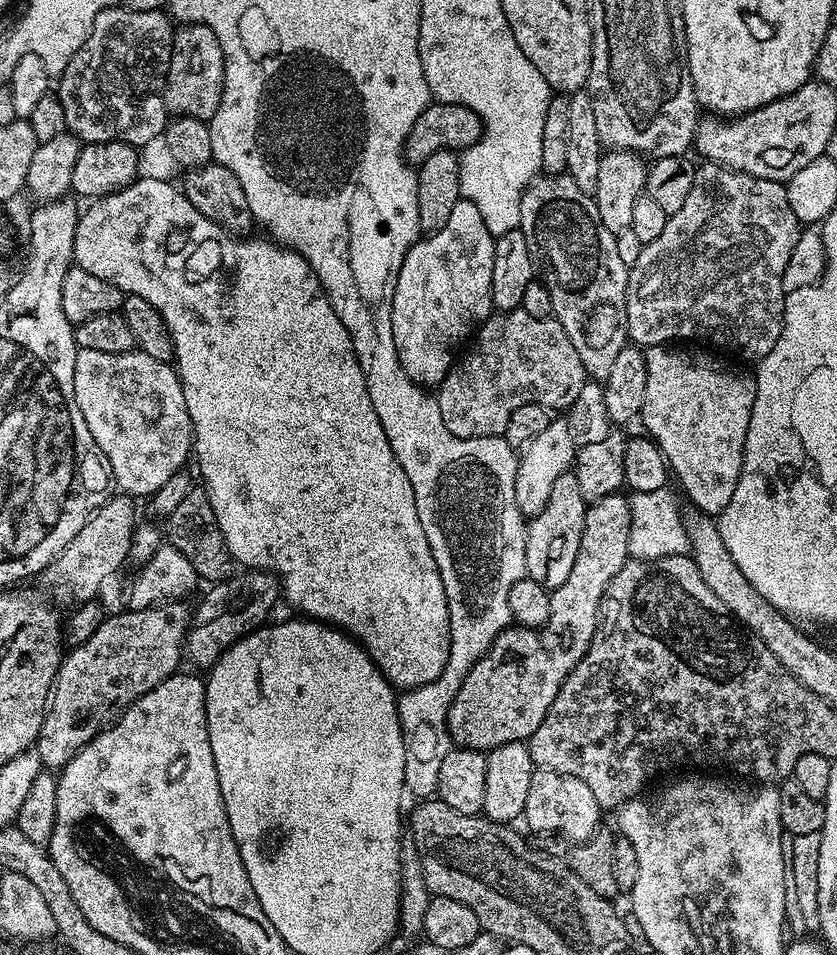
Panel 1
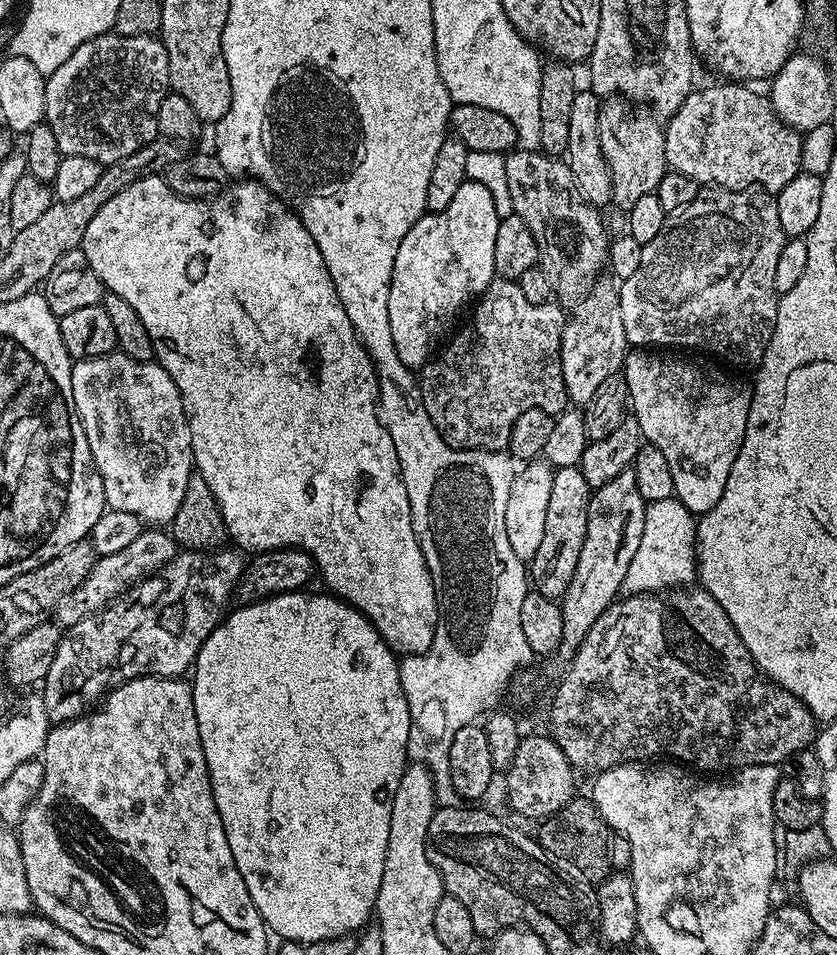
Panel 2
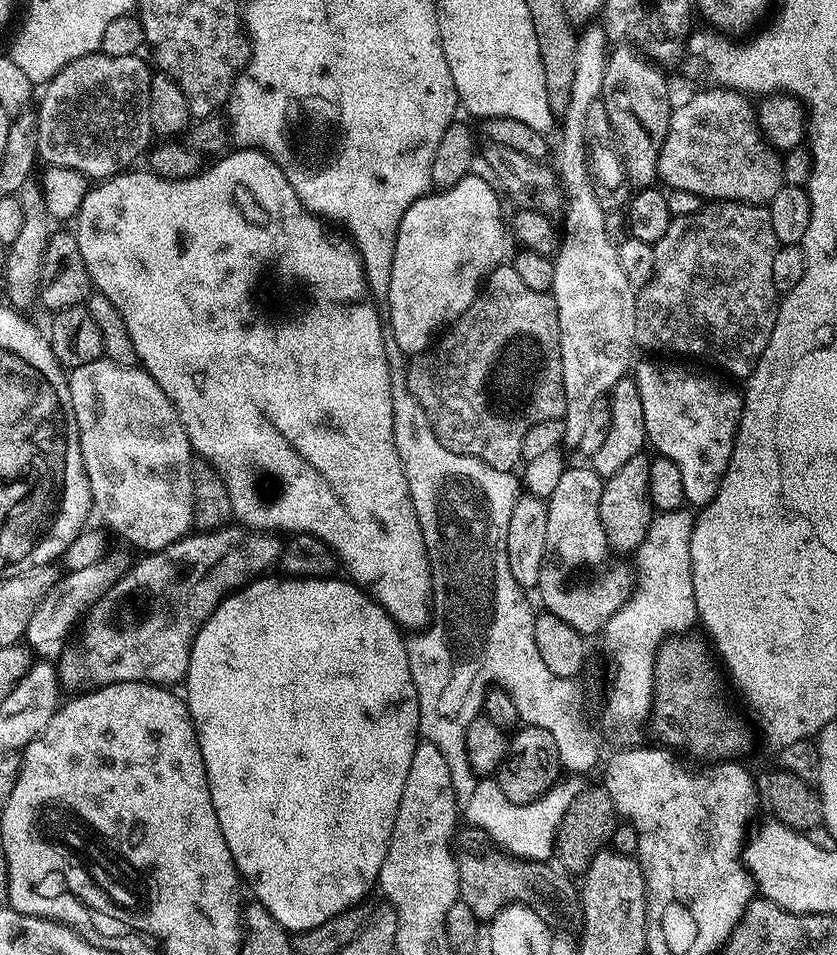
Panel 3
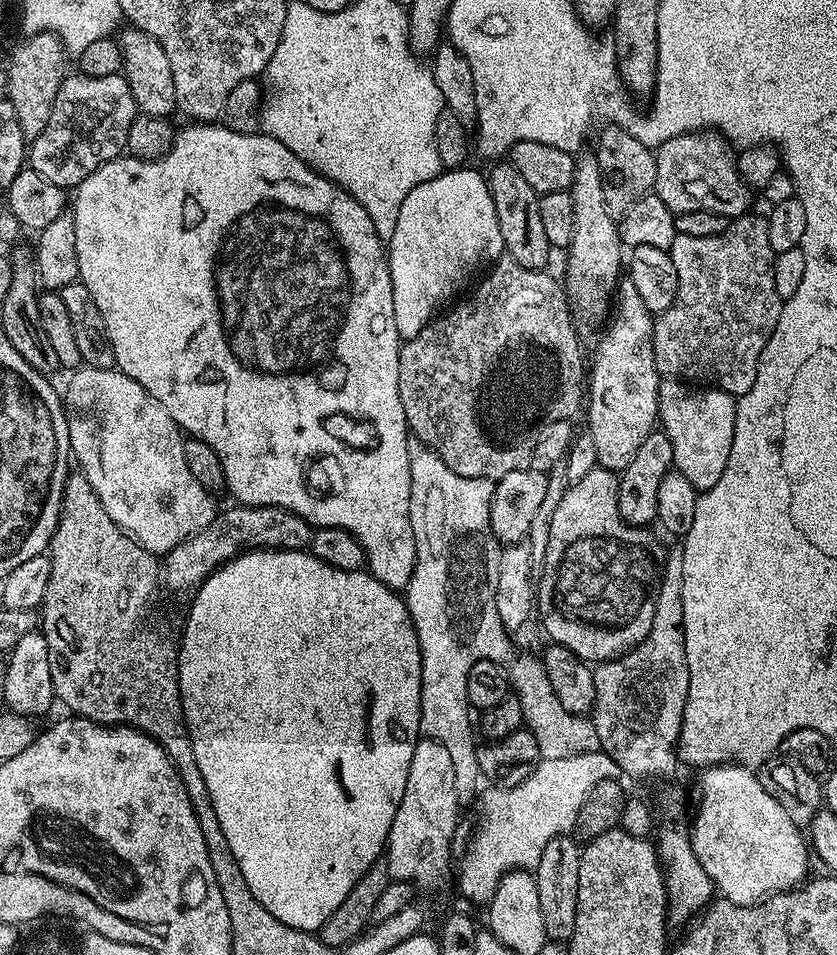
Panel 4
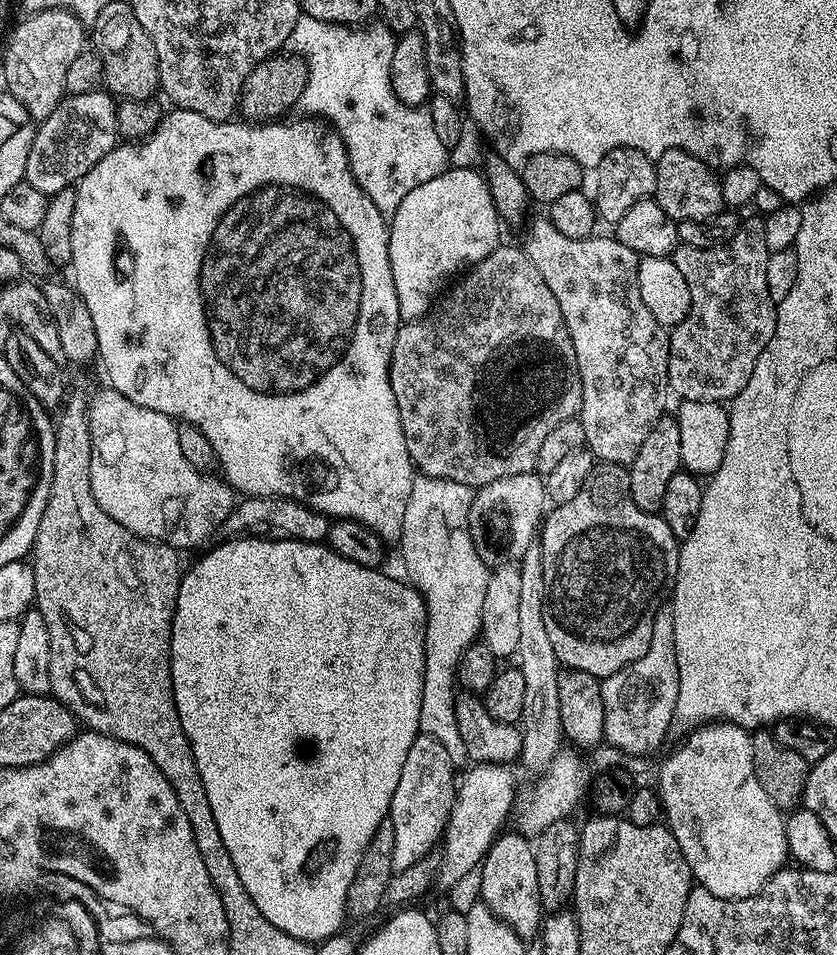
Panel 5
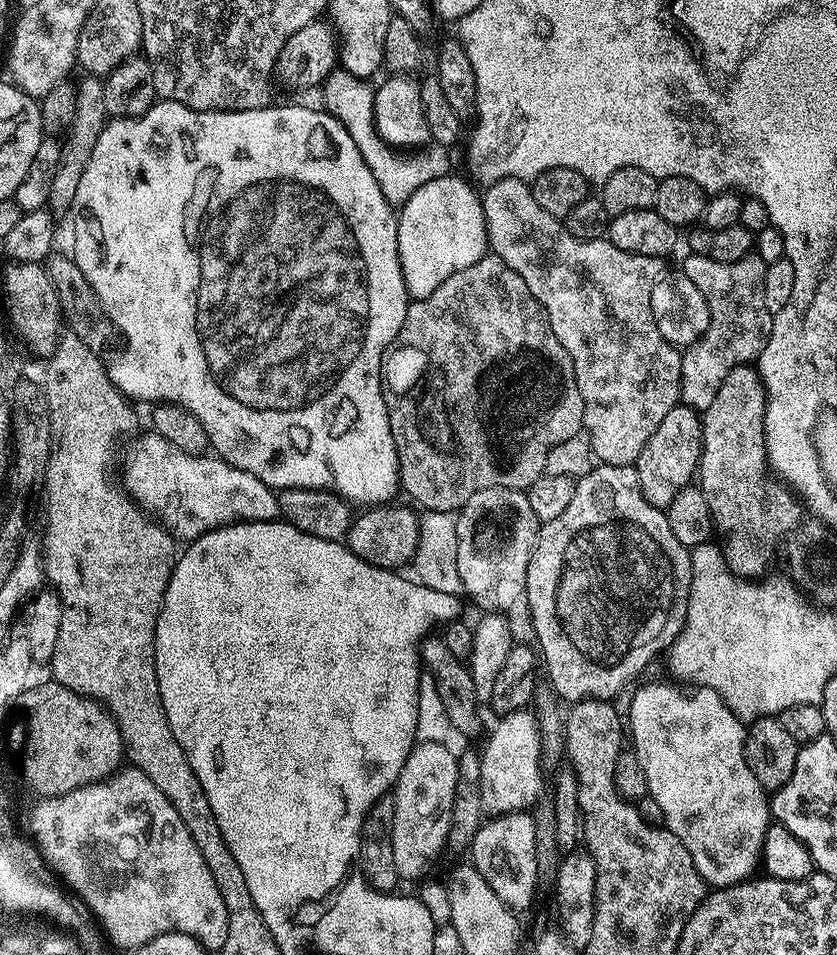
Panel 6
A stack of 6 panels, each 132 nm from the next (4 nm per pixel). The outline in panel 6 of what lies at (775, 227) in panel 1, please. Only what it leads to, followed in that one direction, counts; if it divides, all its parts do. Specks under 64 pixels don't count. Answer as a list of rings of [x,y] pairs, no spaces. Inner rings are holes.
[[[747,254],[737,261],[718,262],[712,258],[686,255],[682,274],[702,290],[706,306],[710,310],[710,326],[683,349],[680,357],[680,399],[690,408],[703,410],[714,402],[718,386],[734,370],[743,364],[759,361],[762,350],[770,338],[773,312],[766,310],[766,298],[762,294],[764,275],[768,269],[762,257]]]

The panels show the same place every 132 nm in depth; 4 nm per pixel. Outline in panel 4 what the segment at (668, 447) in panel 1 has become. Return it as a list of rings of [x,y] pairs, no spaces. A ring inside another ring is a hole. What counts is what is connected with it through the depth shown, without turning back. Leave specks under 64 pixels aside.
[[[667,378],[660,381],[658,424],[674,446],[672,463],[675,471],[683,474],[697,493],[710,490],[714,482],[722,478],[726,462],[730,462],[730,446],[734,446],[736,401],[737,397],[721,388],[693,386],[682,380]]]

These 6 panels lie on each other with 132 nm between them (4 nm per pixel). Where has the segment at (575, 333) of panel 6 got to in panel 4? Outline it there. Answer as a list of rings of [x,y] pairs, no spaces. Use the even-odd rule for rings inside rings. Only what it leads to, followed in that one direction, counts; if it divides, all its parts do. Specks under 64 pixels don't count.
[[[627,278],[621,279],[614,293],[614,311],[607,317],[608,329],[601,334],[592,356],[590,352],[590,371],[586,376],[586,412],[588,408],[586,435],[594,438],[594,450],[598,453],[597,465],[617,474],[624,472],[626,466],[634,462],[634,454],[638,454],[642,442],[646,442],[646,438],[658,424],[660,415],[658,394],[662,377],[654,366],[653,319],[653,313],[648,312],[642,298],[638,298],[634,282]]]

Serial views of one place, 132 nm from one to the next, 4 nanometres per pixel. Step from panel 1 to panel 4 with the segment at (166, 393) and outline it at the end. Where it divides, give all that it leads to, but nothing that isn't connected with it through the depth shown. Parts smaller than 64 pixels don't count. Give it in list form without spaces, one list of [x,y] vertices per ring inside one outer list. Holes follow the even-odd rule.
[[[81,366],[71,373],[72,376],[68,380],[68,389],[63,389],[62,403],[64,412],[68,415],[68,437],[70,438],[70,452],[78,463],[79,471],[83,472],[84,477],[90,482],[90,486],[94,486],[94,494],[98,494],[98,498],[102,502],[102,506],[106,510],[106,514],[110,514],[110,518],[114,518],[114,522],[128,533],[133,540],[143,546],[147,552],[153,554],[167,554],[170,550],[174,550],[174,546],[178,546],[186,538],[190,538],[194,534],[198,534],[206,526],[212,524],[212,520],[216,517],[218,505],[215,504],[213,493],[206,491],[202,486],[198,486],[198,478],[194,478],[194,474],[190,474],[190,466],[186,466],[186,454],[184,453],[185,433],[174,422],[174,418],[170,418],[170,414],[158,401],[154,399],[146,390],[142,390],[142,386],[138,386],[138,382],[134,378],[130,378],[126,373],[116,368],[89,368]]]

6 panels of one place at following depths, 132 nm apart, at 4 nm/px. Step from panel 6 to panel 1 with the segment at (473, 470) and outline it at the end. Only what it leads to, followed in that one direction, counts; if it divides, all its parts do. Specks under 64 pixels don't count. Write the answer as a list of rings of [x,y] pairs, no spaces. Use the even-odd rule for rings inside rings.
[[[522,310],[507,313],[504,325],[497,332],[488,332],[472,348],[464,365],[453,367],[448,377],[438,386],[435,393],[442,410],[443,421],[455,436],[503,436],[510,422],[510,414],[518,406],[540,404],[549,410],[564,408],[573,403],[586,383],[584,363],[576,344],[568,337],[564,327],[554,318],[530,318]]]

